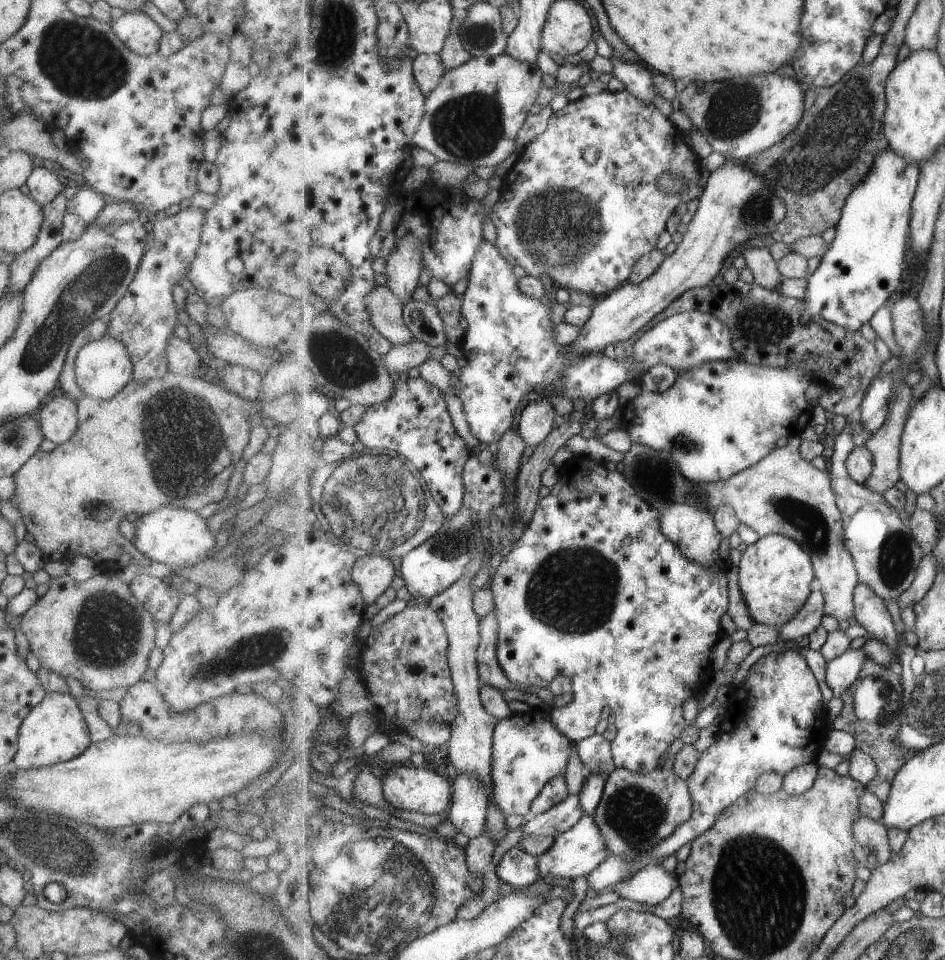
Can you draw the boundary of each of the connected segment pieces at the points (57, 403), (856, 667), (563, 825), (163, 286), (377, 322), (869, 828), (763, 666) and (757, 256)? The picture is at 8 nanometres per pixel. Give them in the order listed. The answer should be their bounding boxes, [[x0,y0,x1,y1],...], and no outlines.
[[38,392,77,444],[826,647,870,697],[523,794,585,837],[106,206,204,382],[366,284,414,345],[854,816,894,872],[587,649,831,893],[743,247,784,291]]

